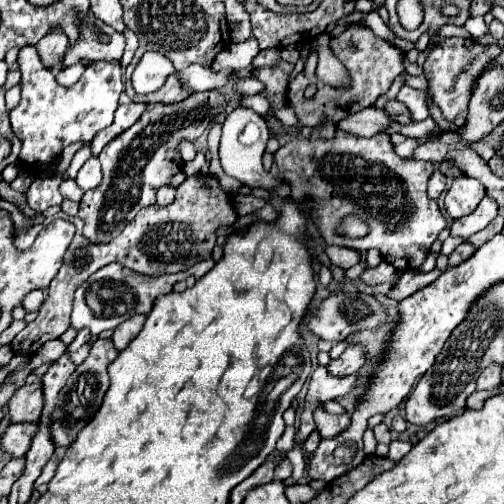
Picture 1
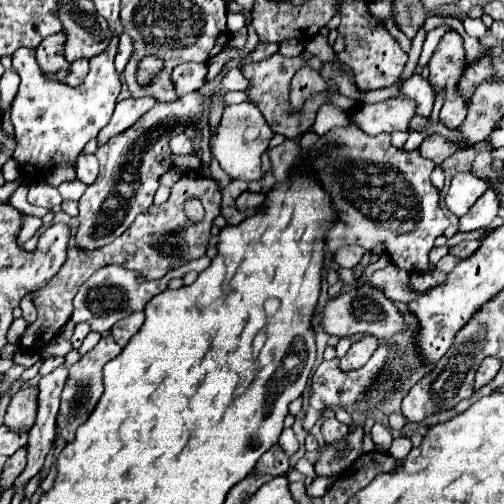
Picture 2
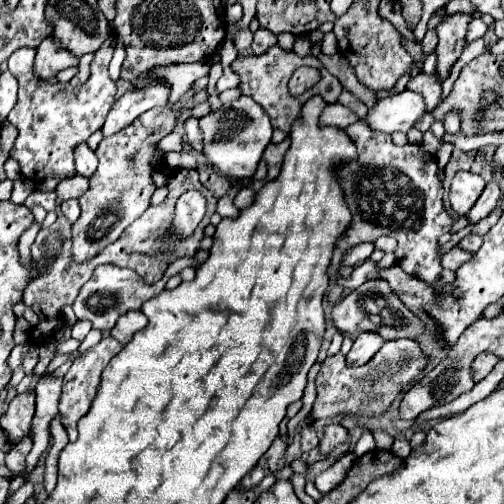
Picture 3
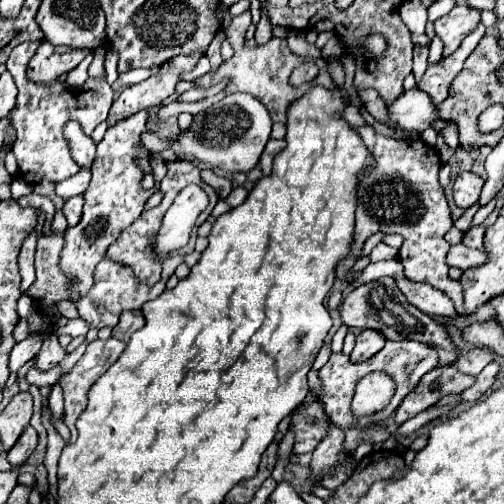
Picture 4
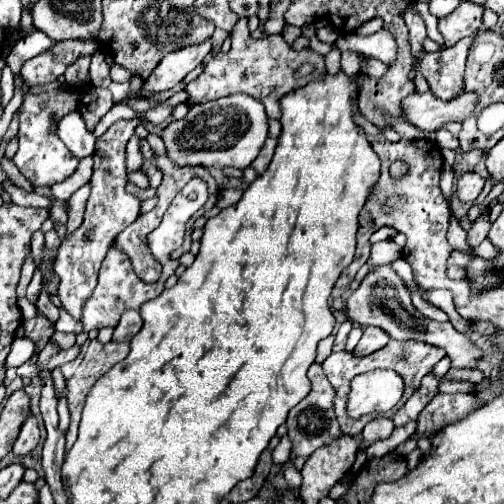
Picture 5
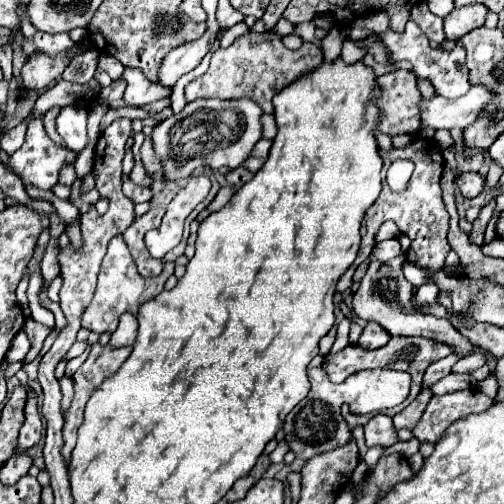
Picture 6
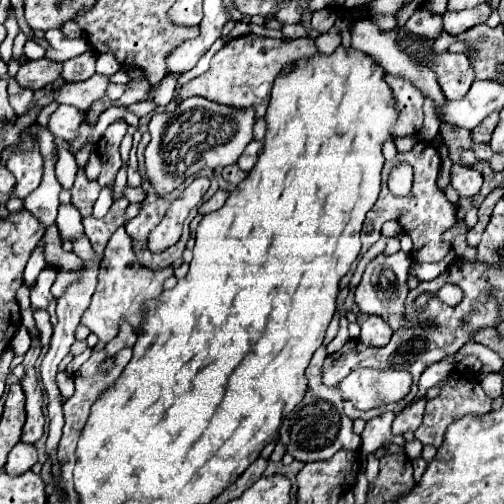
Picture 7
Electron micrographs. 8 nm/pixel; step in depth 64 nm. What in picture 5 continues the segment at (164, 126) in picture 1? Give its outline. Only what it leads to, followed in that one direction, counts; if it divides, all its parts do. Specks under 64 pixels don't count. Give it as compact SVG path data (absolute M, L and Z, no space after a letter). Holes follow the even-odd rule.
M118 120L114 122L98 140L96 140L96 152L94 152L94 172L92 172L92 194L86 202L84 222L82 226L72 234L66 236L60 244L54 270L60 278L58 296L62 300L62 308L74 318L80 320L84 302L88 296L92 296L96 288L96 276L100 270L100 264L106 256L108 246L116 240L116 236L128 228L136 218L140 210L140 200L126 192L126 166L124 166L124 154L126 154L126 142L134 134L134 128L140 124L140 120Z

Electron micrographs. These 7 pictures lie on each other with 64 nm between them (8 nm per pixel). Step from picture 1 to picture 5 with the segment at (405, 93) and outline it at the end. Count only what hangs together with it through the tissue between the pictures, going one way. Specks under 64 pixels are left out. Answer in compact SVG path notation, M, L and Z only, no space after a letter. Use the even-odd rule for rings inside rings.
M410 36L410 52L412 58L420 56L416 64L428 80L430 90L442 100L452 100L464 94L464 64L472 40L462 38L458 44L440 52L426 52L422 42L424 36Z

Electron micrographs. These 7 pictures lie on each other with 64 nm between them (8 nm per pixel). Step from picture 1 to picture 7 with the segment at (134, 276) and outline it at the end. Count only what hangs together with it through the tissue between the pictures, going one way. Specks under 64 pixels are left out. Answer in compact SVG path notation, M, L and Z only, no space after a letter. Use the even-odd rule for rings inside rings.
M120 226L106 244L104 258L100 262L98 286L92 296L92 304L88 306L88 310L82 316L82 324L88 326L90 332L94 332L98 336L98 340L102 340L102 342L110 342L118 334L122 320L126 320L132 328L136 328L134 332L140 336L146 304L152 298L158 298L162 294L162 290L164 290L162 284L170 276L172 276L172 266L166 266L160 270L142 266L134 254L132 238L126 234L124 226Z

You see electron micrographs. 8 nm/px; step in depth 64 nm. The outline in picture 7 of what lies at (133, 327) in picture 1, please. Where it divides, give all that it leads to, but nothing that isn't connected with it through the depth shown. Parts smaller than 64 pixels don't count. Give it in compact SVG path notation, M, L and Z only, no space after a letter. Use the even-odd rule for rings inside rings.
M122 324L118 336L116 336L114 340L110 340L104 350L116 354L116 352L120 352L120 350L124 350L124 348L132 348L134 342L136 342L136 334L134 334L132 326L130 326L130 324Z

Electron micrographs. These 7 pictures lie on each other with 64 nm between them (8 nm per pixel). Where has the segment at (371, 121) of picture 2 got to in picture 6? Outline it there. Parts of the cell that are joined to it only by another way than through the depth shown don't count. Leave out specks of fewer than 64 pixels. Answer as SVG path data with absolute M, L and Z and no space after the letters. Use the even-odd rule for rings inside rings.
M476 84L470 88L466 96L460 96L456 100L448 100L444 96L434 96L432 100L422 100L422 126L430 126L434 130L438 128L468 128L478 120L478 116L484 112L486 104L496 96L490 88Z

